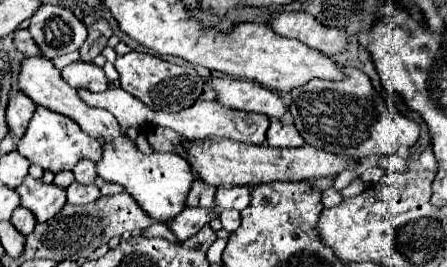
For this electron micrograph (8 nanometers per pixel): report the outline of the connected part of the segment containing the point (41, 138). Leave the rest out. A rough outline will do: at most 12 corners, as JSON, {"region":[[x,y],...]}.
{"region":[[36,107],[16,147],[60,173],[100,161],[104,141],[70,117]]}

